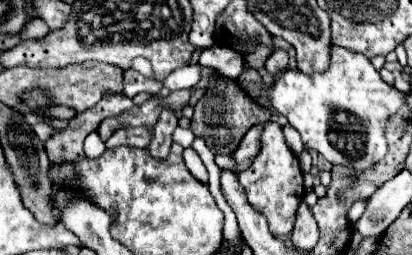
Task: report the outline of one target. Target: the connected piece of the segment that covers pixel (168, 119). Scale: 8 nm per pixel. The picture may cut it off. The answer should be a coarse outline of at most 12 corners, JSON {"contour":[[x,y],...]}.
{"contour":[[163,108],[149,152],[165,158],[177,128],[175,112]]}

